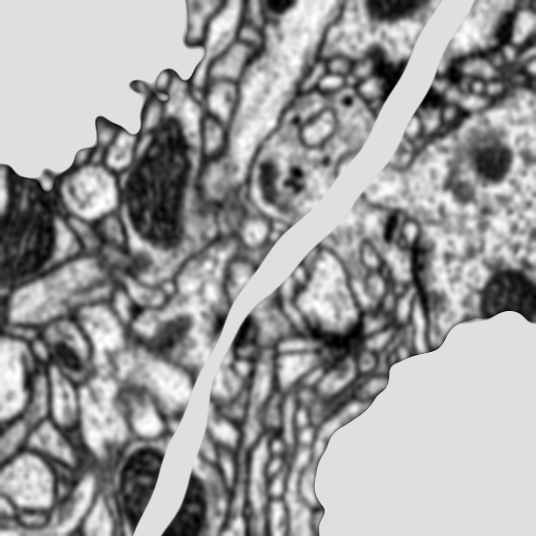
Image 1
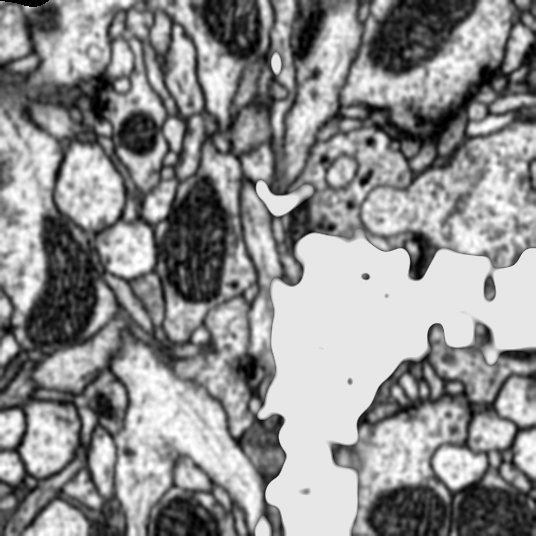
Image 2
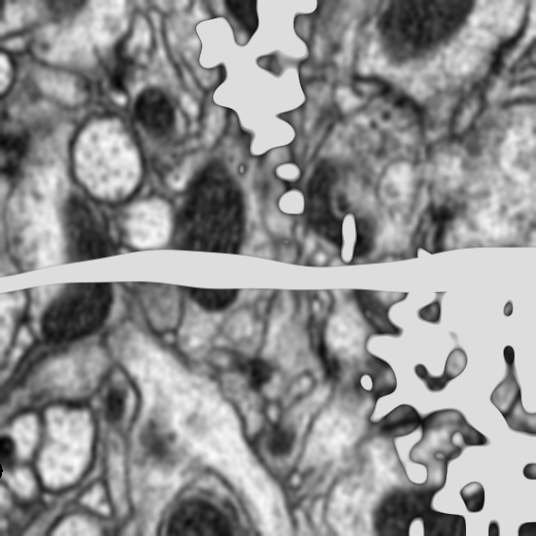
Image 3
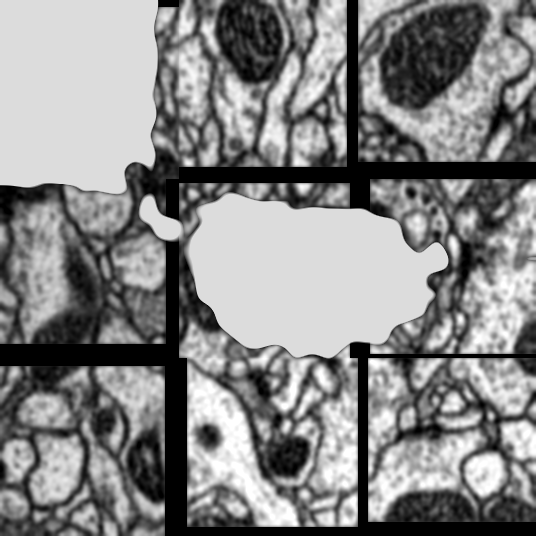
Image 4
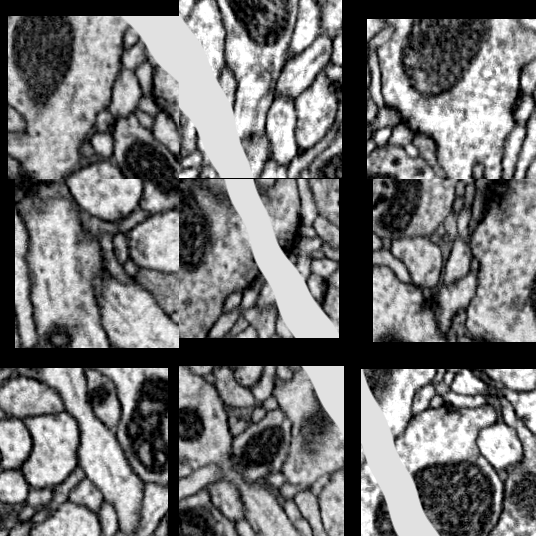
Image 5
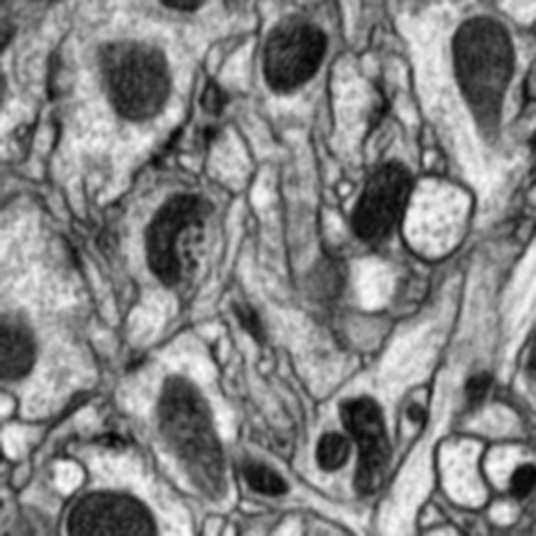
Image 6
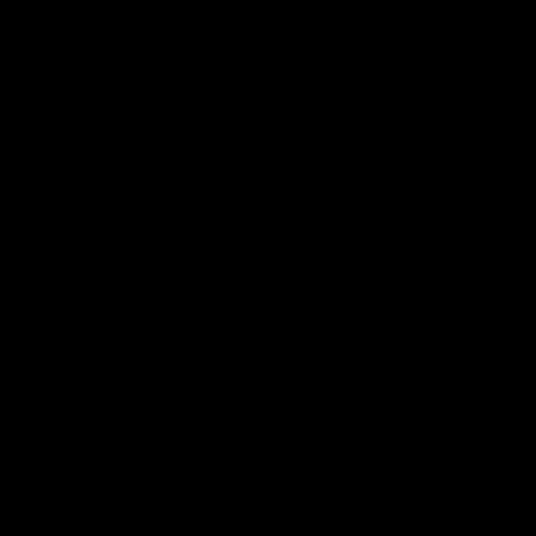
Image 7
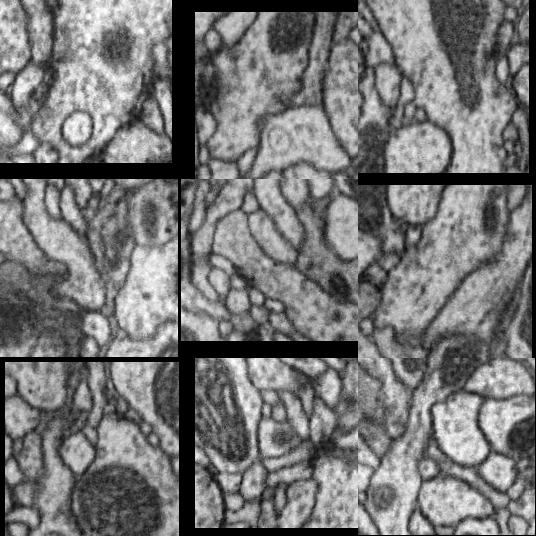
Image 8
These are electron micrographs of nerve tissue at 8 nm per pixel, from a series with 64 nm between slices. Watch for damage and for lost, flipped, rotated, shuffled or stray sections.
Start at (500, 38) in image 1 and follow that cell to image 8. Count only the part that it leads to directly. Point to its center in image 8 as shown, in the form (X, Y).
(100, 62)

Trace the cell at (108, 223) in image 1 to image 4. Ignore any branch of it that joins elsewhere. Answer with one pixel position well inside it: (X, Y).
(152, 314)

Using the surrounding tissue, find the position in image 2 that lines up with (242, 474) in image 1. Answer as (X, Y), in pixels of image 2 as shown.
(252, 505)

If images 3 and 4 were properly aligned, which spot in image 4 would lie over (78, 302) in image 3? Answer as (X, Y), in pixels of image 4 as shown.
(68, 316)

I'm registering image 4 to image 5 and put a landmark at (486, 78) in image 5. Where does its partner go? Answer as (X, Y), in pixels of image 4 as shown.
(469, 93)

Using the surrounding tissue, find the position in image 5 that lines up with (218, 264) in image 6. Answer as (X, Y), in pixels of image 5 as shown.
(318, 202)

